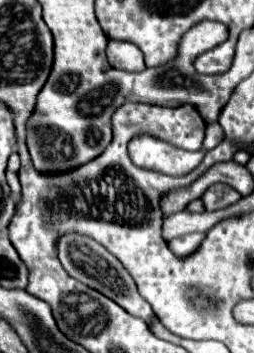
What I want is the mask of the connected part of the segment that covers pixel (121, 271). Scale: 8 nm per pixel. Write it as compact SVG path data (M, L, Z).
M62 235L58 239L58 259L60 259L62 267L68 271L70 277L74 277L74 279L82 281L84 285L88 285L88 287L100 291L102 295L110 297L122 309L126 309L130 315L144 319L148 325L152 325L152 321L156 319L150 305L136 291L136 285L134 285L132 277L128 275L128 271L100 243L96 243L96 241L88 239L88 237L80 237L80 235Z

